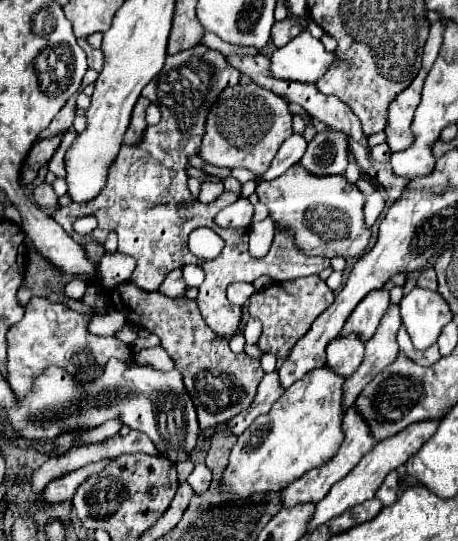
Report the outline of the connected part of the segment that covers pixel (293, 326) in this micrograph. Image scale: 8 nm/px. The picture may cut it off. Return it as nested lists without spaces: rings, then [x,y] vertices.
[[[308,276],[308,278],[290,280],[290,282],[280,282],[260,292],[254,292],[248,302],[250,302],[248,304],[250,316],[262,320],[262,326],[264,326],[256,346],[262,352],[274,354],[276,358],[286,358],[294,348],[294,344],[310,330],[312,322],[334,302],[334,292],[318,276]]]

